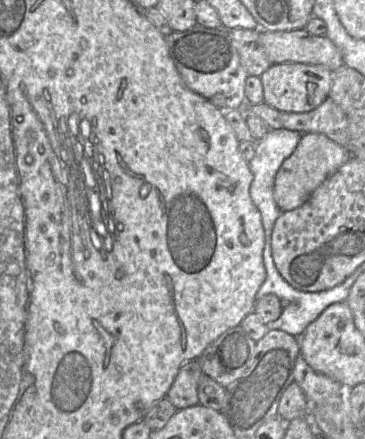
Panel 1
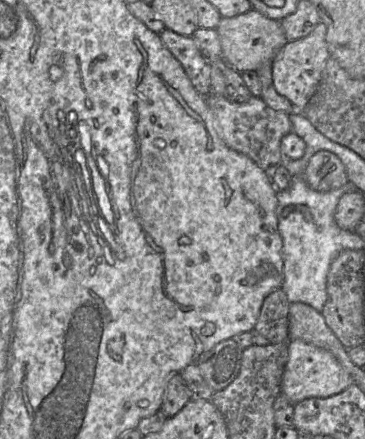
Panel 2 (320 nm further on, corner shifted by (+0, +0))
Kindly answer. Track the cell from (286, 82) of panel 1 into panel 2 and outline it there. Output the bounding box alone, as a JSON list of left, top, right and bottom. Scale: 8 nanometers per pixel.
[272,22,330,110]

